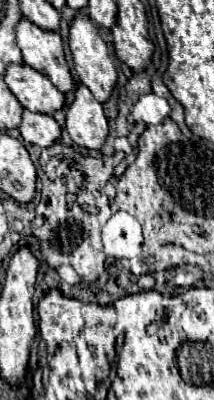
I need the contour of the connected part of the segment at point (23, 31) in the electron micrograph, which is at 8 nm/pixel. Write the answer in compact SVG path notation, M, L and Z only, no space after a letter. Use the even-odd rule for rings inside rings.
M22 17L16 25L18 47L26 65L32 65L38 73L44 73L62 93L72 89L72 75L68 71L62 39L56 31L46 31Z

